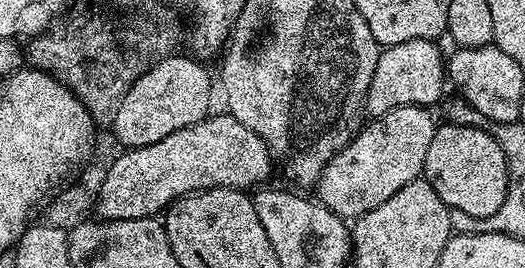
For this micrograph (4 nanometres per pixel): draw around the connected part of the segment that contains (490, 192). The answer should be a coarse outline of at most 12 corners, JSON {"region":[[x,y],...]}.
{"region":[[442,122],[423,178],[452,210],[494,215],[509,192],[499,141]]}

